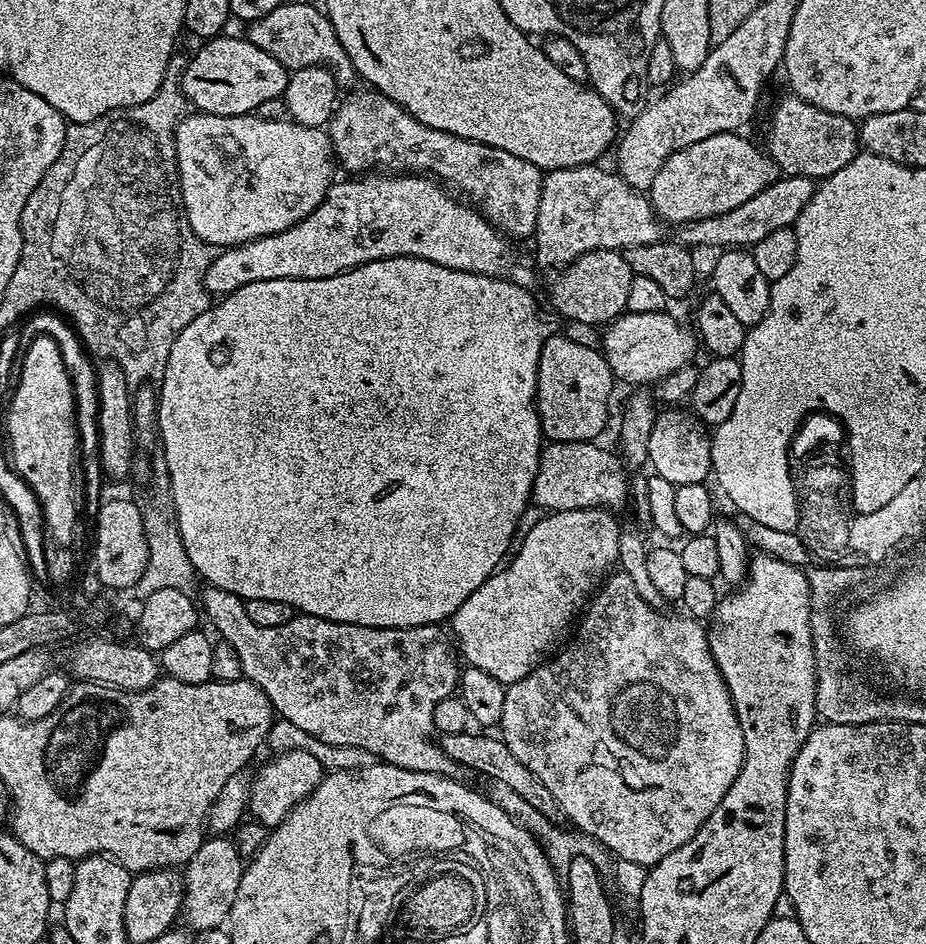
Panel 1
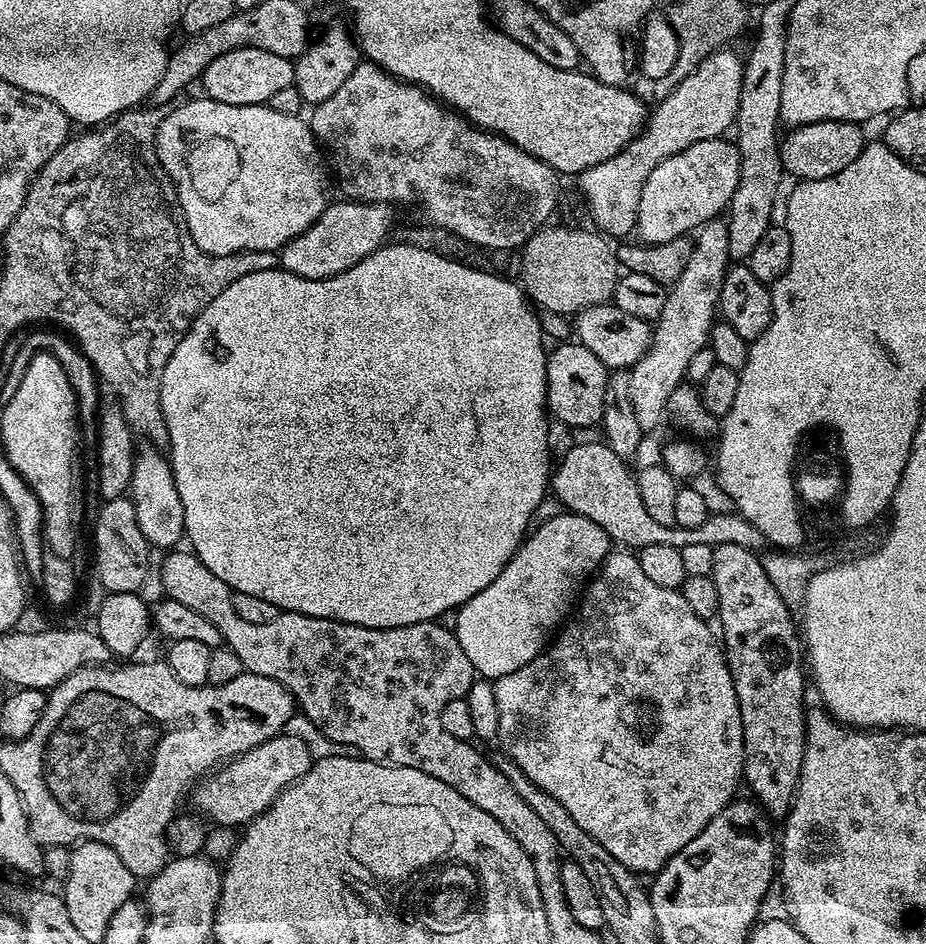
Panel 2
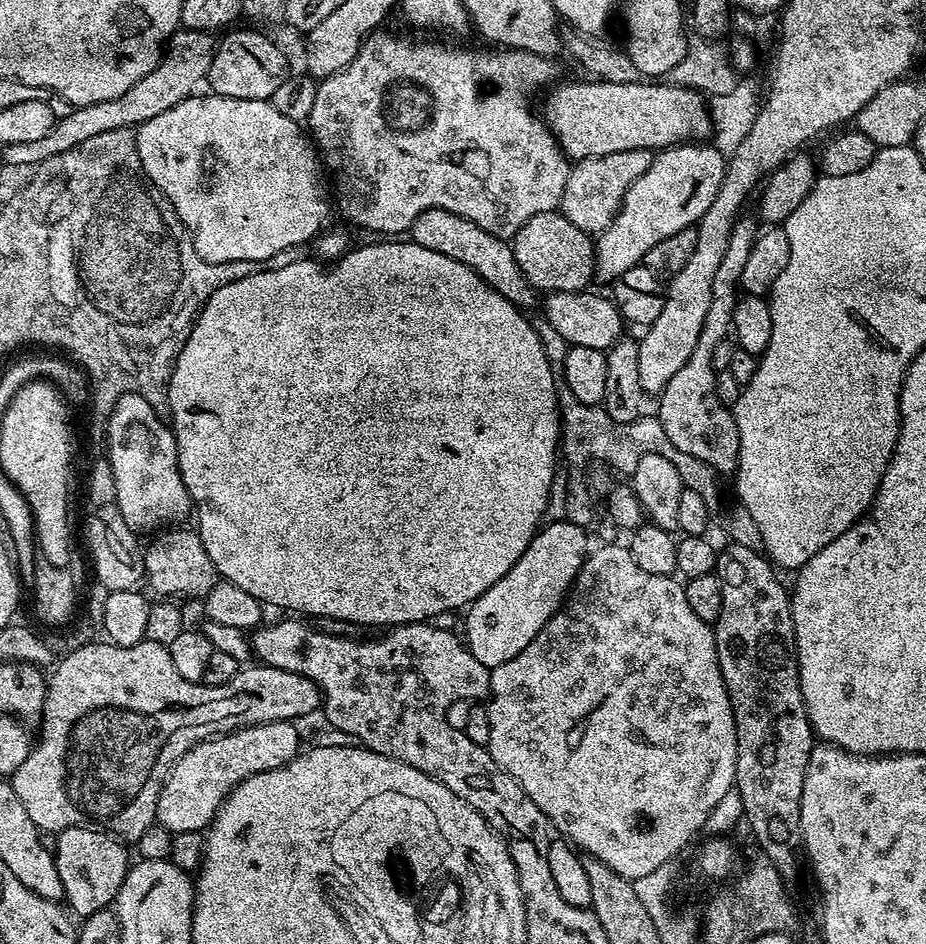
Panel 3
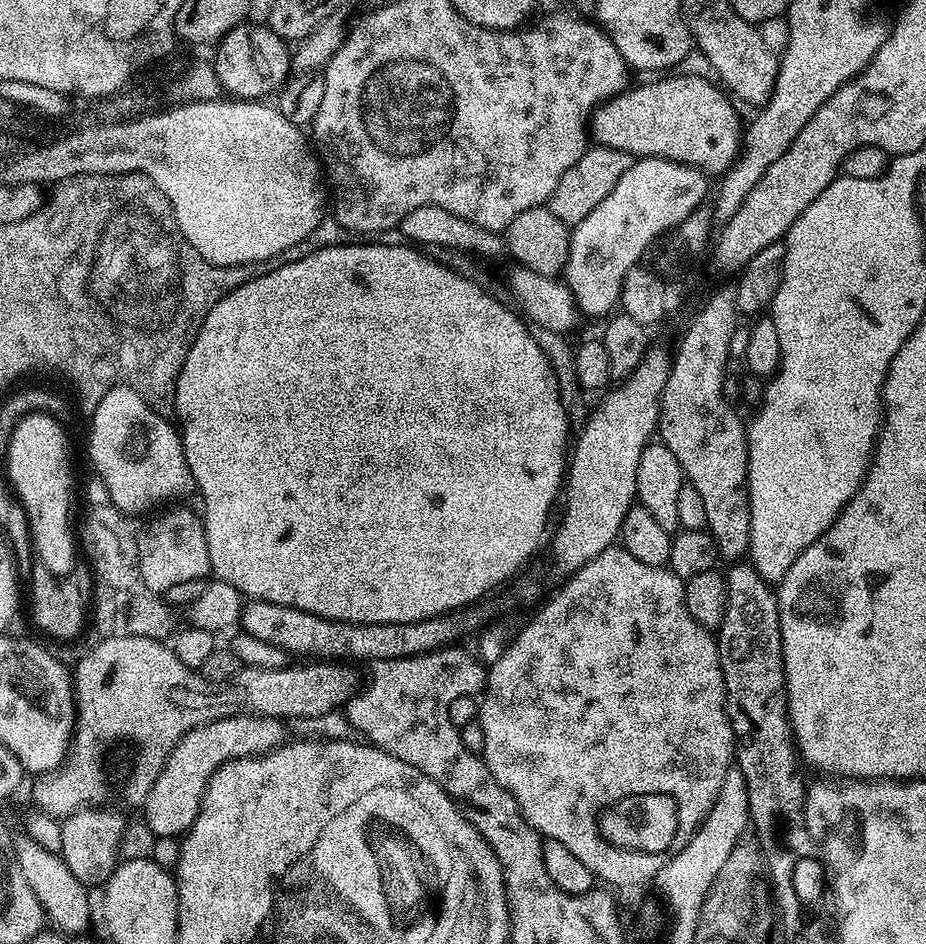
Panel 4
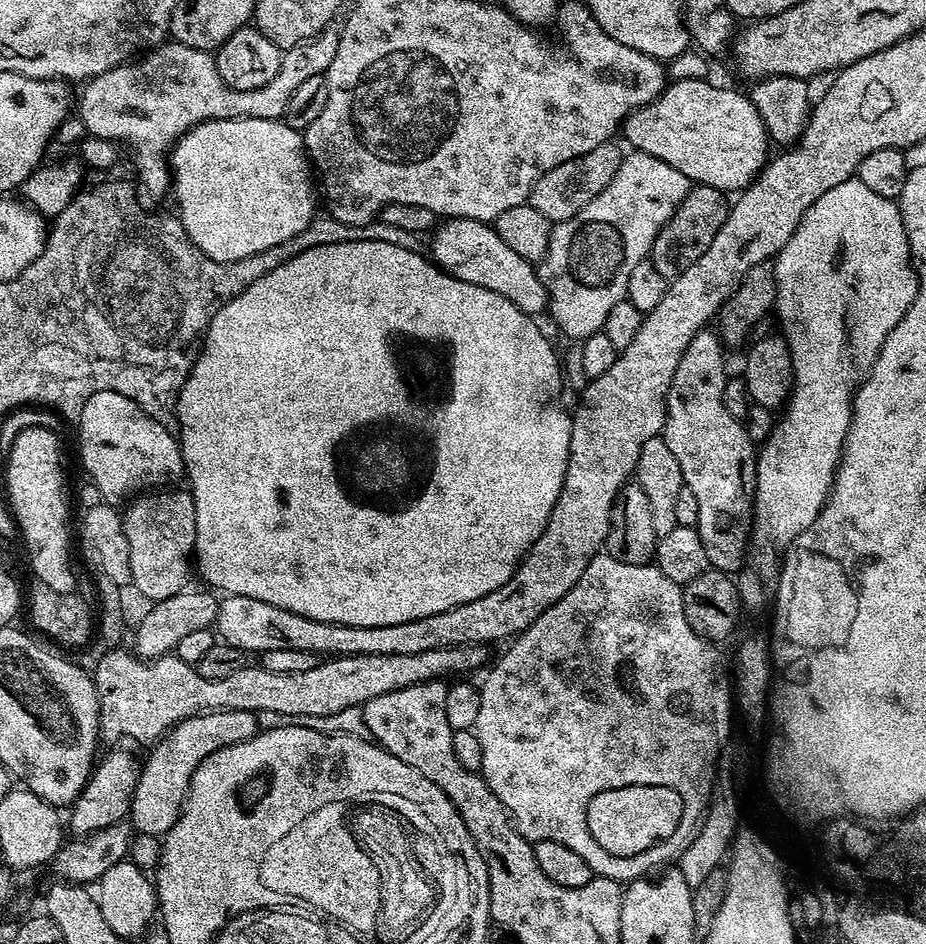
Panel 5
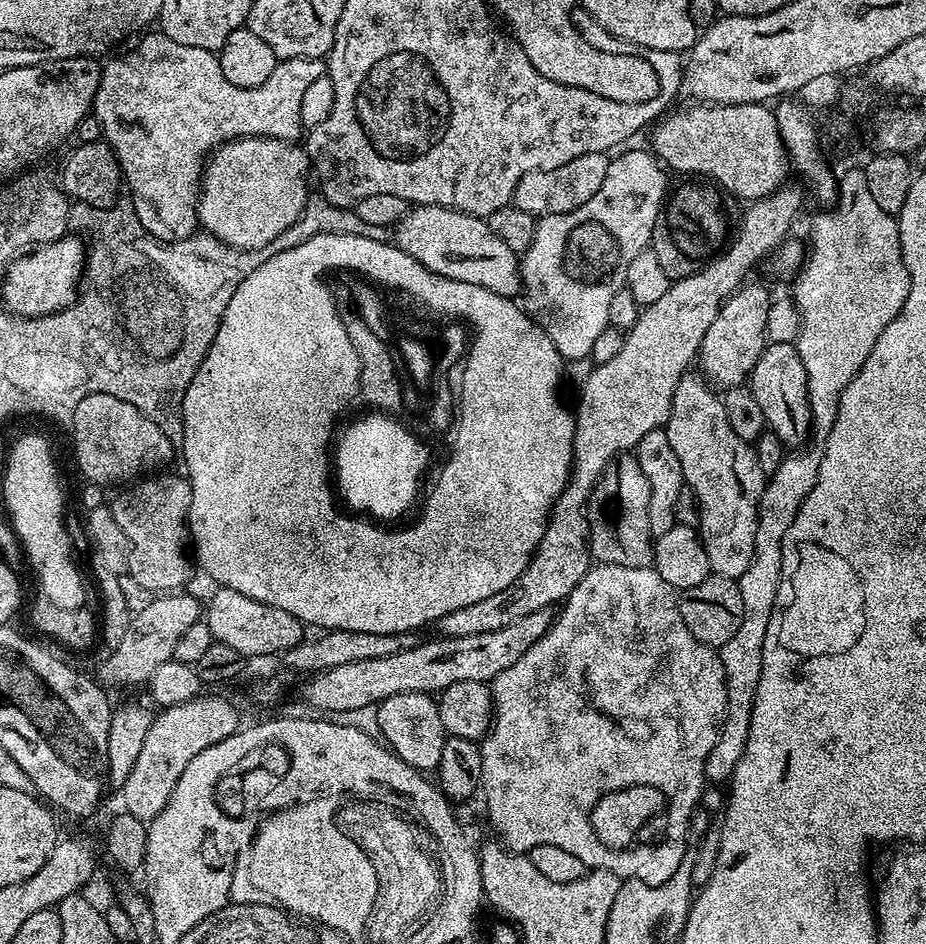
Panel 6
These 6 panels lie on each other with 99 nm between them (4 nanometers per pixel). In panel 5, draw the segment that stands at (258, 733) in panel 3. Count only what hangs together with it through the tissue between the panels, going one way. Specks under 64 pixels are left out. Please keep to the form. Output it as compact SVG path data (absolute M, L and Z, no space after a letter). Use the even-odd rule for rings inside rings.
M218 710L203 712L197 716L178 722L167 736L151 745L148 757L143 757L140 766L140 777L134 790L130 823L137 833L154 835L162 838L174 826L180 817L184 800L188 797L190 778L200 763L214 750L246 742L256 735L256 713L246 710Z

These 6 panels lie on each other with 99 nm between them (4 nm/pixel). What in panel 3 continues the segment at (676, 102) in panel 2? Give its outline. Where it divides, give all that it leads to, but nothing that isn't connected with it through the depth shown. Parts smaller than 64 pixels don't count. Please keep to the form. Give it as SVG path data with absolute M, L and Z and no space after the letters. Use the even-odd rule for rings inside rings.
M649 149L622 150L618 154L602 154L594 158L578 160L572 164L570 178L566 178L566 190L562 190L562 202L559 212L578 230L589 234L599 234L612 225L622 202L626 198L626 190L646 174L652 164L653 153Z

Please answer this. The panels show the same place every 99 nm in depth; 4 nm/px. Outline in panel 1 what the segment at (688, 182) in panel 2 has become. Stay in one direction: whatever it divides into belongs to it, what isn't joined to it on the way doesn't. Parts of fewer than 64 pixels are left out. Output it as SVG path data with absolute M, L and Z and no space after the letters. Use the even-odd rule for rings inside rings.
M740 132L702 138L686 150L678 150L658 170L650 189L650 201L665 225L681 226L712 215L726 214L766 190L778 179L778 169L767 151L755 148Z

